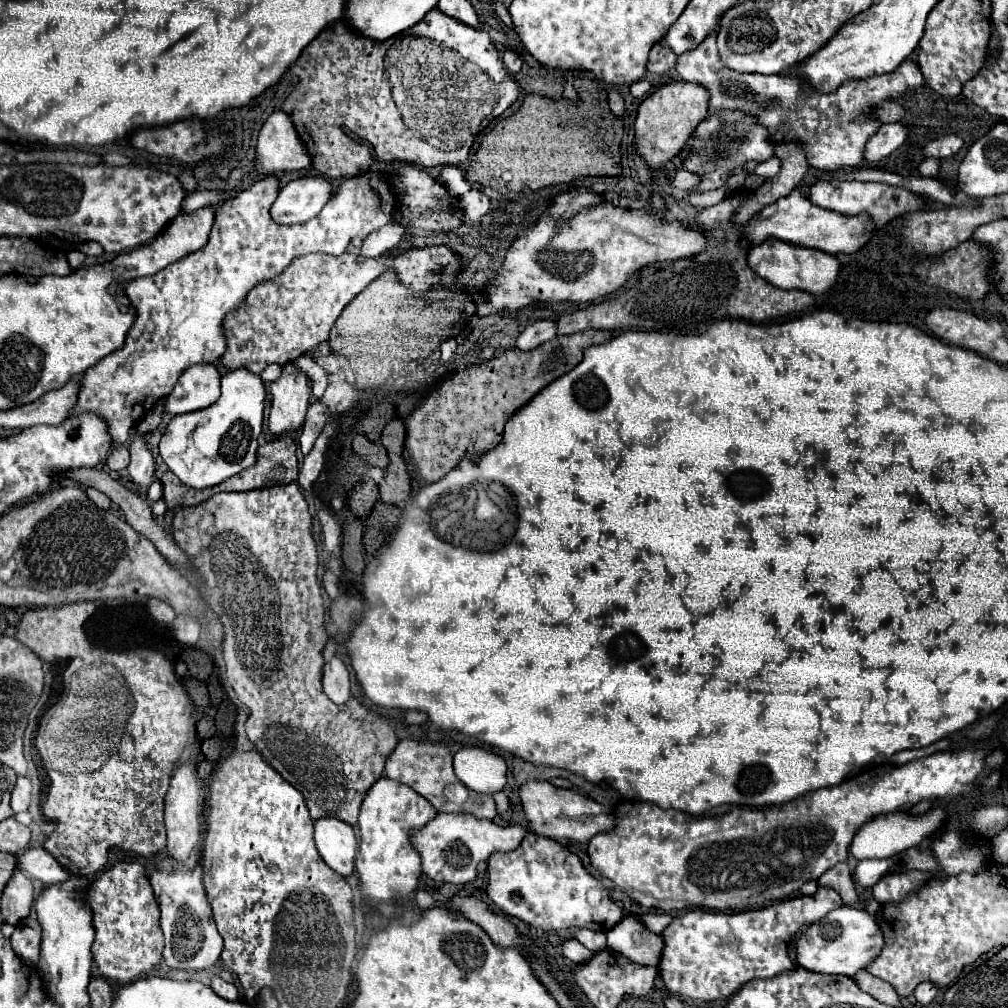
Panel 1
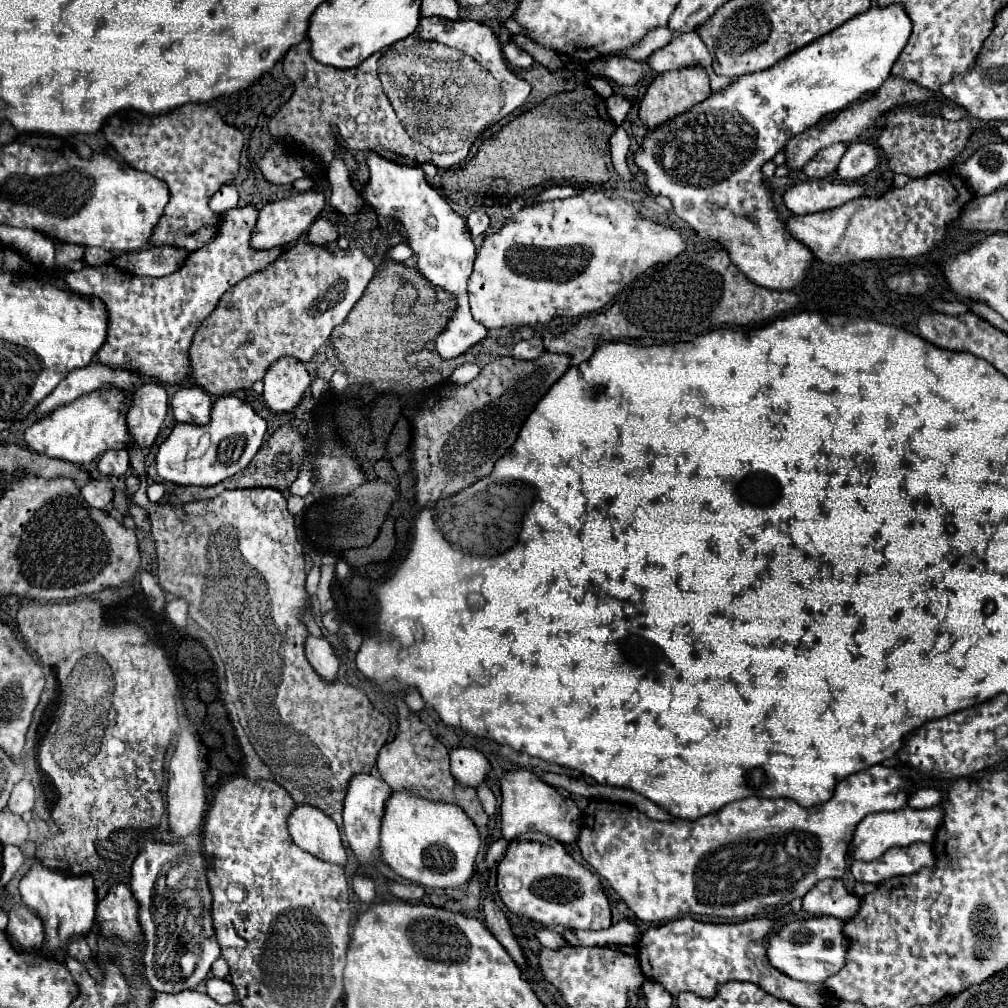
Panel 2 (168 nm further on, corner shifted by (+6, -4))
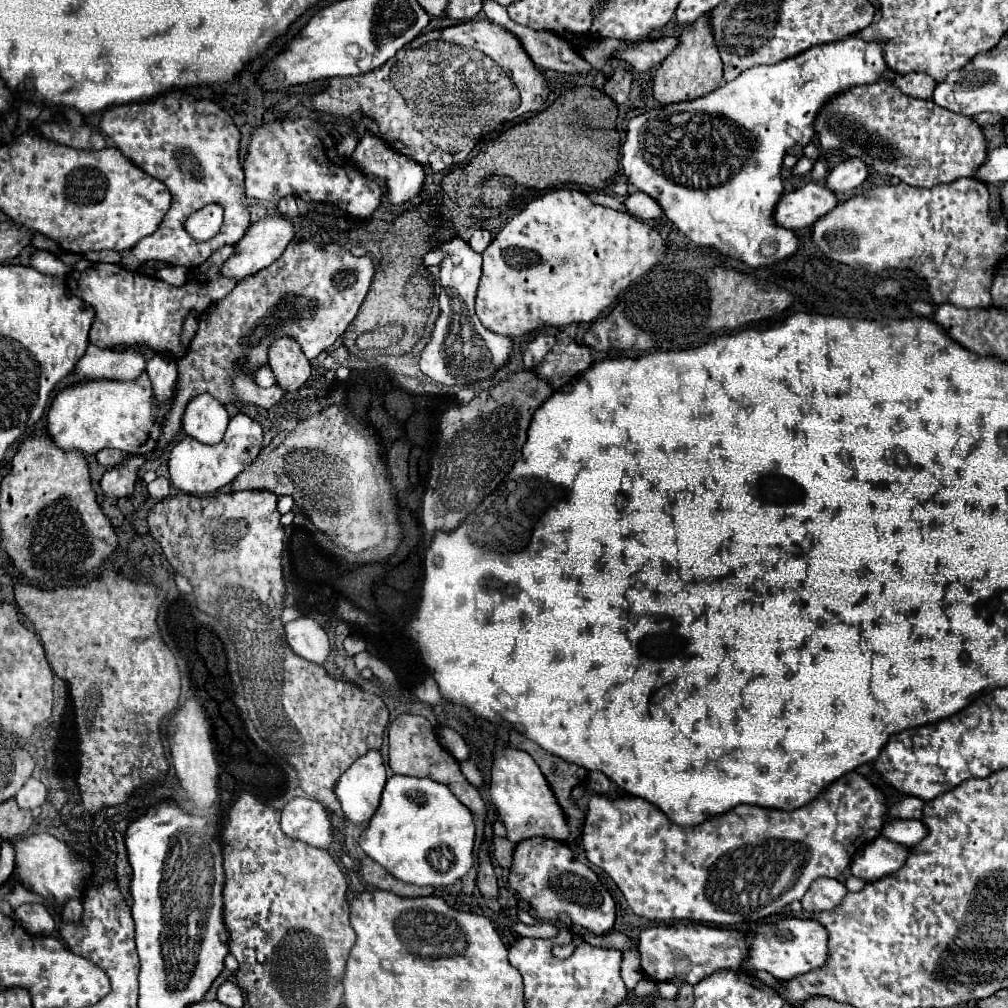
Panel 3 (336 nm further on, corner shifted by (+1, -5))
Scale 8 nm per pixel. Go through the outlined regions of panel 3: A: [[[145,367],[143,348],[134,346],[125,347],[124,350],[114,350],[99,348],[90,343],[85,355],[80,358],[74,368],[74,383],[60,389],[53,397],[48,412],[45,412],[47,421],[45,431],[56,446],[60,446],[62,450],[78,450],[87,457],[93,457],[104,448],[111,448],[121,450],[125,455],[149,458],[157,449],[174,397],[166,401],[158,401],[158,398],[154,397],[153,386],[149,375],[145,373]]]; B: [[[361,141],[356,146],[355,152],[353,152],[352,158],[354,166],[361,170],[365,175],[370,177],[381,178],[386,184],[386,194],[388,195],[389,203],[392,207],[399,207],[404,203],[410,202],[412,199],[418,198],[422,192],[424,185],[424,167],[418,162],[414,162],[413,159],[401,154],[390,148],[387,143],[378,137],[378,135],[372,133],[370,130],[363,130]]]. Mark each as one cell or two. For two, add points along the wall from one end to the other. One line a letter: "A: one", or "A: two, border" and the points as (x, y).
A: two, border (144, 371), (136, 380), (130, 381), (112, 380), (110, 378), (86, 378), (74, 381)
B: one

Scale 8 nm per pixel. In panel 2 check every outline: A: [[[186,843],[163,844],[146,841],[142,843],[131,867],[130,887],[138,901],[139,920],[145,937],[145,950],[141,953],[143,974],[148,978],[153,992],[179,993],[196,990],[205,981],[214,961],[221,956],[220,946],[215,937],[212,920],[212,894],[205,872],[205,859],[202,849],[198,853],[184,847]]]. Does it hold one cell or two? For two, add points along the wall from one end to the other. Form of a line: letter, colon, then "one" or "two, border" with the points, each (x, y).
A: one

